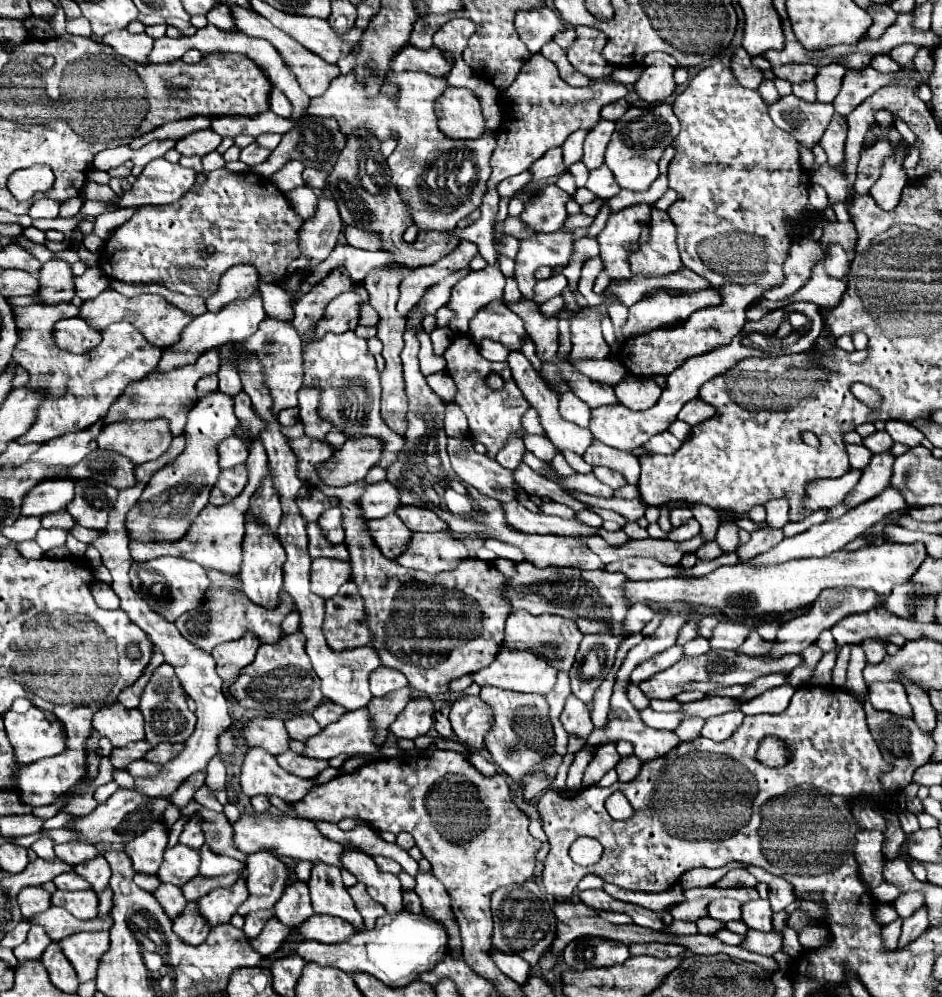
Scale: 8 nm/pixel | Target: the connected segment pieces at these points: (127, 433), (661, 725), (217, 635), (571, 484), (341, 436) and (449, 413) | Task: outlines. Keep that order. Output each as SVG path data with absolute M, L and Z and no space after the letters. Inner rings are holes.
M166 419L150 421L118 421L108 423L100 431L98 445L102 449L114 449L134 463L146 463L158 459L172 443L172 433Z
M650 707L642 709L642 721L646 721L646 725L654 727L654 729L668 729L668 731L674 731L682 719L680 713L658 713Z
M226 587L208 589L206 599L204 599L202 603L204 603L204 607L198 607L198 609L194 609L194 611L188 611L188 613L180 615L178 621L176 621L176 627L180 629L180 633L182 633L188 641L192 641L194 645L202 647L202 649L208 651L208 653L212 651L214 645L218 645L218 643L222 643L222 641L240 639L246 631L254 633L262 643L278 643L278 641L282 639L280 623L282 623L282 619L284 619L290 611L294 611L294 601L292 601L292 597L290 597L284 589L280 591L280 603L278 603L278 607L274 607L274 609L266 609L266 607L262 607L262 605L256 605L256 603L252 603L242 591L240 591L240 593L232 593L232 591L226 589ZM200 615L204 615L204 621L202 621L202 625L198 627L198 625L196 625L196 617L200 617Z
M578 473L578 475L572 475L572 477L562 477L562 485L568 487L568 489L576 489L576 491L596 495L596 497L604 497L604 499L614 497L614 491L608 485L604 485L602 481L598 481L594 477L594 473L588 473L588 475Z
M332 429L332 431L326 435L326 441L328 441L332 447L336 447L336 449L340 449L348 439L350 439L350 437L348 437L346 433L338 431L338 429Z
M444 401L444 407L446 407L446 417L444 417L446 435L448 437L458 437L458 439L470 437L464 411L454 401Z

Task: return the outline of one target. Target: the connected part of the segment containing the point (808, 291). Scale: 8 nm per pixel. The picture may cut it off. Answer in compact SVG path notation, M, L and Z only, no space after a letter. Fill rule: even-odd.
M820 261L812 269L810 281L802 289L798 289L794 295L786 297L784 301L786 301L786 305L796 303L796 301L810 301L820 307L834 307L840 301L844 291L846 291L846 281L830 277L824 271L824 261Z

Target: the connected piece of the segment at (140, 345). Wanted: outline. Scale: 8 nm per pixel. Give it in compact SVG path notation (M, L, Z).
M36 303L28 307L18 307L16 325L18 329L26 329L22 333L22 341L14 349L14 357L22 361L22 367L30 373L30 385L50 385L50 401L38 409L38 421L32 429L22 435L20 443L46 443L54 437L82 431L102 419L112 401L126 389L128 383L142 379L148 375L148 369L156 369L162 349L146 341L146 337L134 327L126 323L110 325L102 331L102 343L88 353L74 355L64 351L54 341L54 321L66 319L66 307L72 303Z

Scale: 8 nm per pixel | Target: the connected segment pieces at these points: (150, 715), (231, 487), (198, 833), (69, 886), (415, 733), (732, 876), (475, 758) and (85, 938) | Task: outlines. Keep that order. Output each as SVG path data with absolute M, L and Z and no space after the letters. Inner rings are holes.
M164 661L162 665L158 665L152 679L148 681L148 685L142 693L140 707L138 707L144 715L144 721L146 721L146 739L152 745L156 745L160 741L170 741L170 743L186 741L194 733L196 715L188 709L188 703L184 699L186 699L186 693L182 689L180 679L174 673L174 667Z
M238 465L220 473L218 483L210 491L212 505L226 505L230 503L246 485L246 467Z
M194 813L184 825L184 831L180 835L180 843L194 847L194 849L200 849L204 845L204 841L206 839L204 839L204 831L202 831L202 815Z
M74 871L70 873L62 873L54 879L56 887L58 889L64 889L64 891L78 891L78 889L90 889L90 885L86 885L86 881L82 877L78 877Z
M414 697L398 719L390 725L390 733L398 739L416 739L426 735L434 725L434 705L426 697Z
M732 869L728 871L718 883L716 887L734 887L734 885L746 885L746 887L756 887L756 879L754 875L750 875L746 869Z
M472 752L469 761L478 769L478 771L487 777L495 775L498 772L497 766L488 762L479 752Z
M84 931L74 933L74 937L66 937L58 941L58 947L72 963L78 979L90 981L96 977L96 967L102 953L108 949L108 931Z

